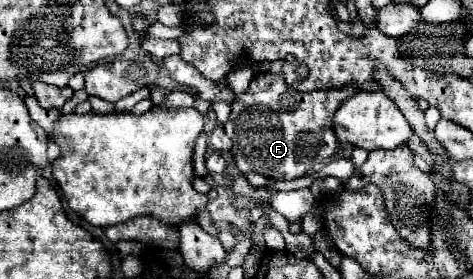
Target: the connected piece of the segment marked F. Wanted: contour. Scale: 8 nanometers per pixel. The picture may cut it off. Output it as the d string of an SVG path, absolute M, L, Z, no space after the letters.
M268 72L268 74L256 76L250 82L248 90L232 100L232 114L230 114L228 122L224 124L224 132L232 140L232 156L236 160L236 168L242 174L256 172L256 174L272 176L278 180L292 180L292 178L304 176L316 164L330 158L338 150L340 142L332 130L332 116L334 116L336 108L342 104L342 100L354 92L356 92L356 88L346 86L340 90L314 90L308 94L300 94L298 90L290 88L284 82L282 74Z

